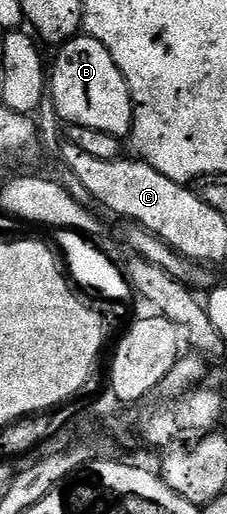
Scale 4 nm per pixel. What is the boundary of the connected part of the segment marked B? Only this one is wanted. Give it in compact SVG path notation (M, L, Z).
M86 35L72 37L56 53L59 54L55 57L55 66L49 69L49 90L60 122L93 127L93 131L126 138L131 131L131 96L117 63L113 63L113 55L97 39Z

